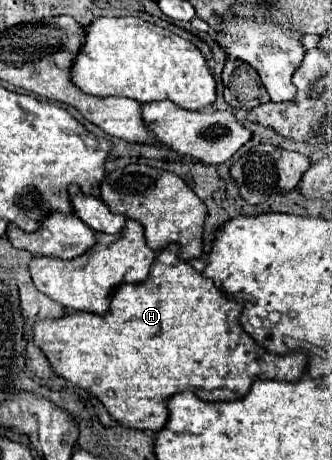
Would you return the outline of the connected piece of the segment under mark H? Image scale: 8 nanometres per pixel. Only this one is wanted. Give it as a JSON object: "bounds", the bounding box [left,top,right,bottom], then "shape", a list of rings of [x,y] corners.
{"bounds":[35,248,307,432],"shape":[[[177,248],[161,250],[145,284],[121,284],[105,316],[89,312],[73,312],[59,320],[45,320],[35,324],[35,344],[45,352],[53,370],[65,380],[89,390],[97,396],[111,416],[129,428],[159,432],[165,428],[169,410],[167,400],[171,394],[191,390],[207,402],[241,400],[247,396],[255,380],[287,380],[303,378],[307,356],[303,352],[271,354],[259,346],[241,326],[239,316],[243,304],[227,298],[215,284],[197,272],[189,262],[179,260]]]}

